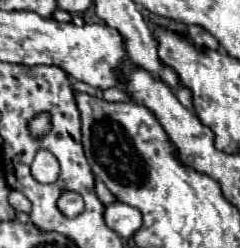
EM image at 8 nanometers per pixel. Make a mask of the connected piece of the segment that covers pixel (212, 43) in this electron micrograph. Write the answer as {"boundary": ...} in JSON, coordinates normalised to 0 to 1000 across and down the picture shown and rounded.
{"boundary":[[[783,101],[783,157],[808,173],[808,181],[833,181],[833,190],[867,190],[867,198],[908,198],[908,165],[883,133],[867,133],[858,117],[825,109],[825,101]]]}

